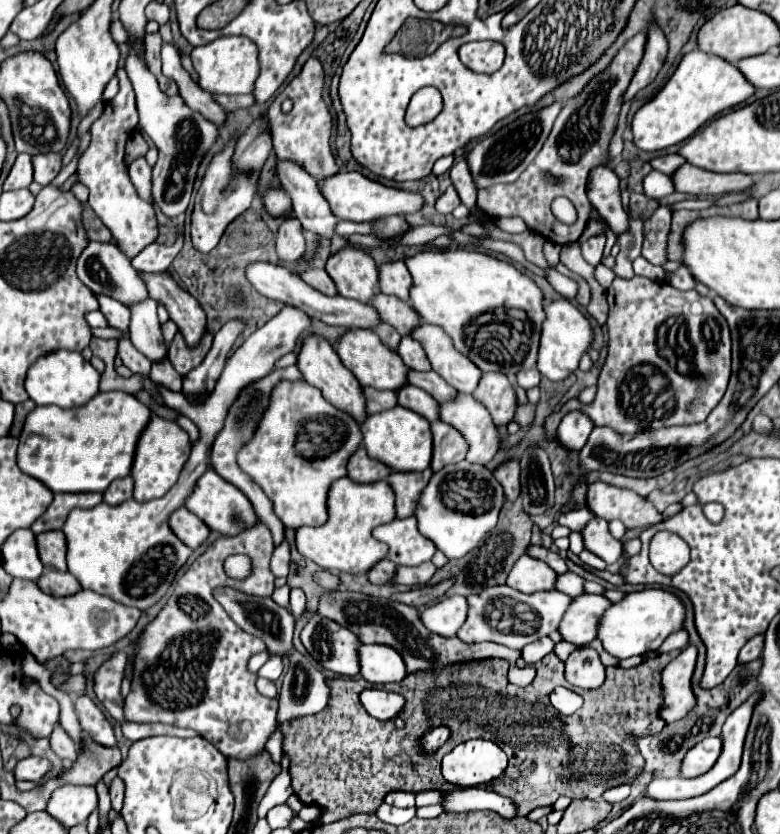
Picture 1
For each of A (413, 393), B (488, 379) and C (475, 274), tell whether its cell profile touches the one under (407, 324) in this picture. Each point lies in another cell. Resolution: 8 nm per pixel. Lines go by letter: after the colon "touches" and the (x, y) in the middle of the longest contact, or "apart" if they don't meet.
A: apart
B: apart
C: touches (416, 311)

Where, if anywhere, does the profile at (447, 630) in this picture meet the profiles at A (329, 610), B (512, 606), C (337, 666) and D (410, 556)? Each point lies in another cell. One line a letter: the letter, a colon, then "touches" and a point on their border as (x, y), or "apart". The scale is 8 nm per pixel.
A: touches (431, 630)
B: touches (466, 617)
C: apart
D: apart

